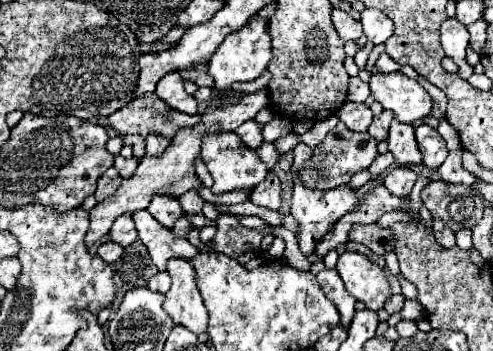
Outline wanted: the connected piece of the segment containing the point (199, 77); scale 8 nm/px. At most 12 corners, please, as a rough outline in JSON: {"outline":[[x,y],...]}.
{"outline":[[205,66],[181,70],[185,80],[199,86],[213,86],[213,78]]}

